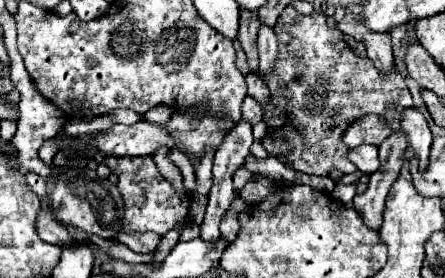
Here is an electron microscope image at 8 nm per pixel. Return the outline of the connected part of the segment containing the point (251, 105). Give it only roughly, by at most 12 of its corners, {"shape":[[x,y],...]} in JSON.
{"shape":[[251,96],[243,100],[241,120],[255,126],[263,116],[261,106]]}

